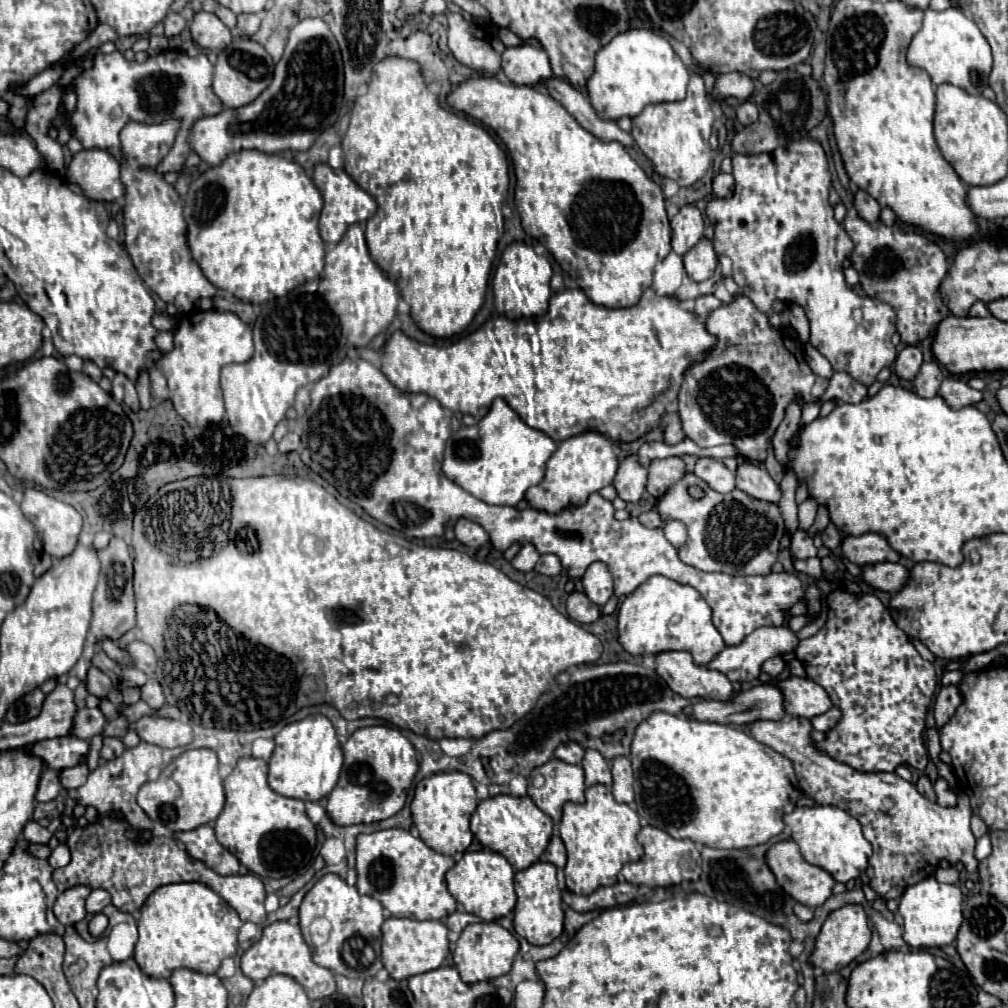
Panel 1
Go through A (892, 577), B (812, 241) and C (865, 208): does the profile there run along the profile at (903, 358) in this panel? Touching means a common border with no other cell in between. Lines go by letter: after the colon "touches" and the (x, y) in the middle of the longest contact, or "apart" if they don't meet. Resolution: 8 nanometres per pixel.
A: apart
B: touches (895, 359)
C: apart

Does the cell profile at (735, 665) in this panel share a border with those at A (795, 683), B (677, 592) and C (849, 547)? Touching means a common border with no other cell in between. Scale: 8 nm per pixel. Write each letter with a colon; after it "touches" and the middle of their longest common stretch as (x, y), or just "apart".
A: apart
B: touches (715, 655)
C: apart

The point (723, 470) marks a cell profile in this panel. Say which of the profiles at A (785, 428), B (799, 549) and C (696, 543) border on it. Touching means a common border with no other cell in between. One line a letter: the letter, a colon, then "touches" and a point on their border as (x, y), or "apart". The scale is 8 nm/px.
A: apart
B: apart
C: touches (710, 486)

